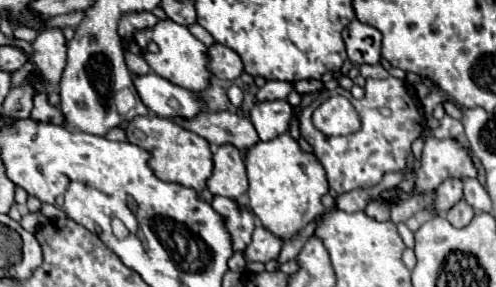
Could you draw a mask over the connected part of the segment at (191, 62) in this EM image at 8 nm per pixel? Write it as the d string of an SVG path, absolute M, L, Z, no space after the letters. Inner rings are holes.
M159 20L155 26L151 28L143 28L143 30L135 30L133 32L133 40L135 44L145 50L145 46L149 42L155 42L159 46L159 52L143 52L143 58L147 60L147 64L151 66L151 70L163 78L167 78L169 82L183 86L187 90L195 90L201 92L207 88L209 84L209 70L207 70L207 46L201 44L189 30L187 26L181 26L173 20Z

